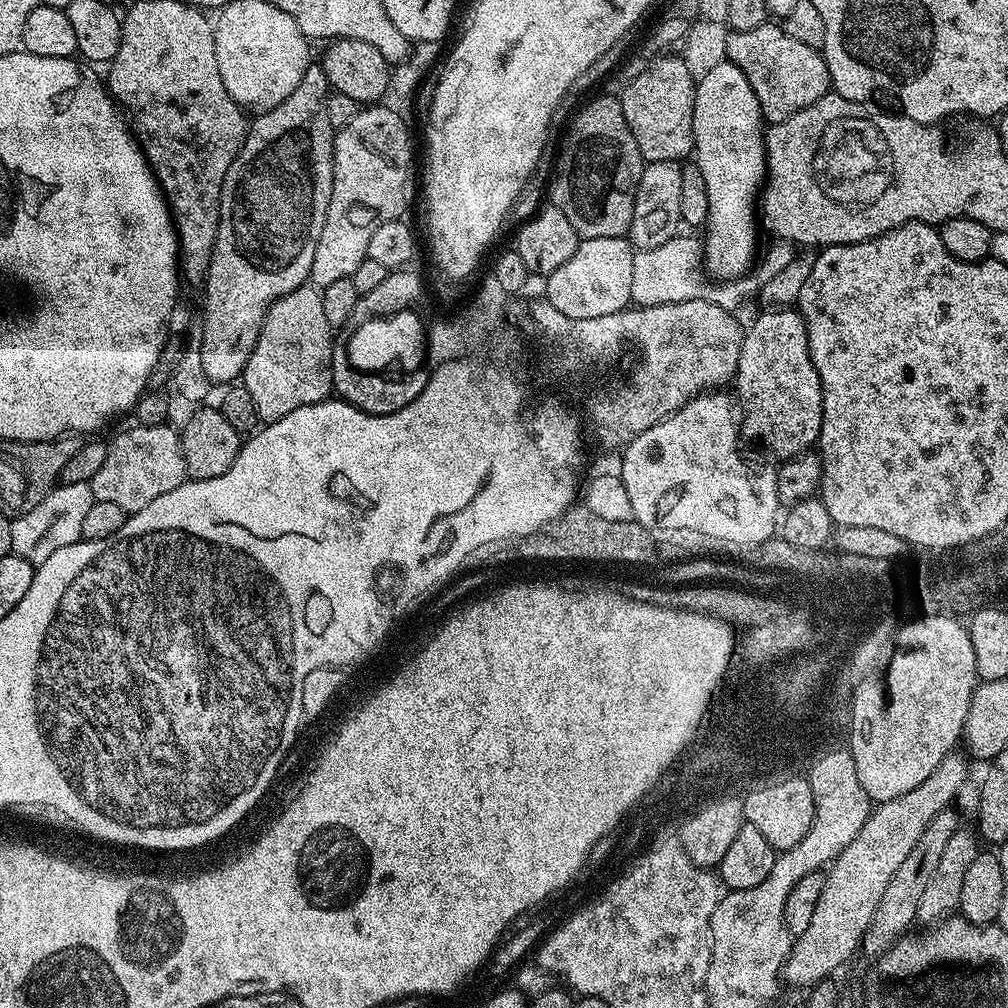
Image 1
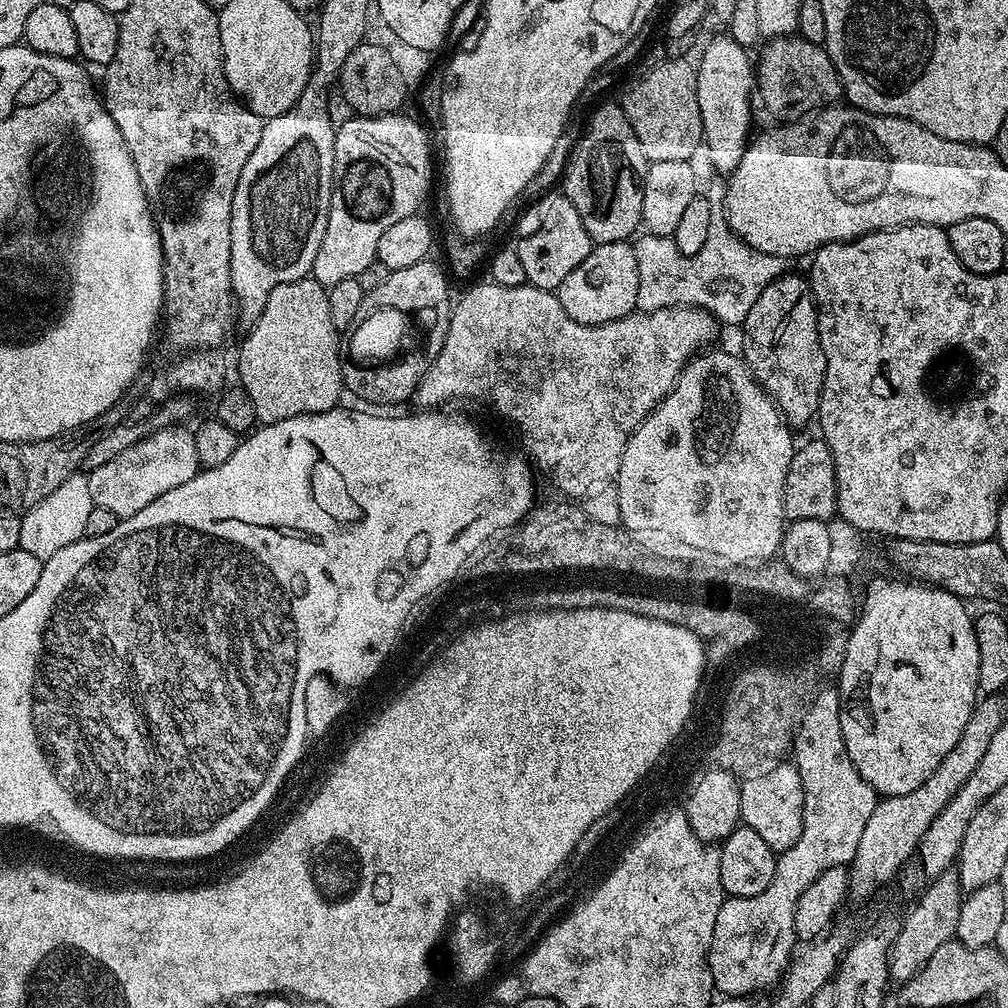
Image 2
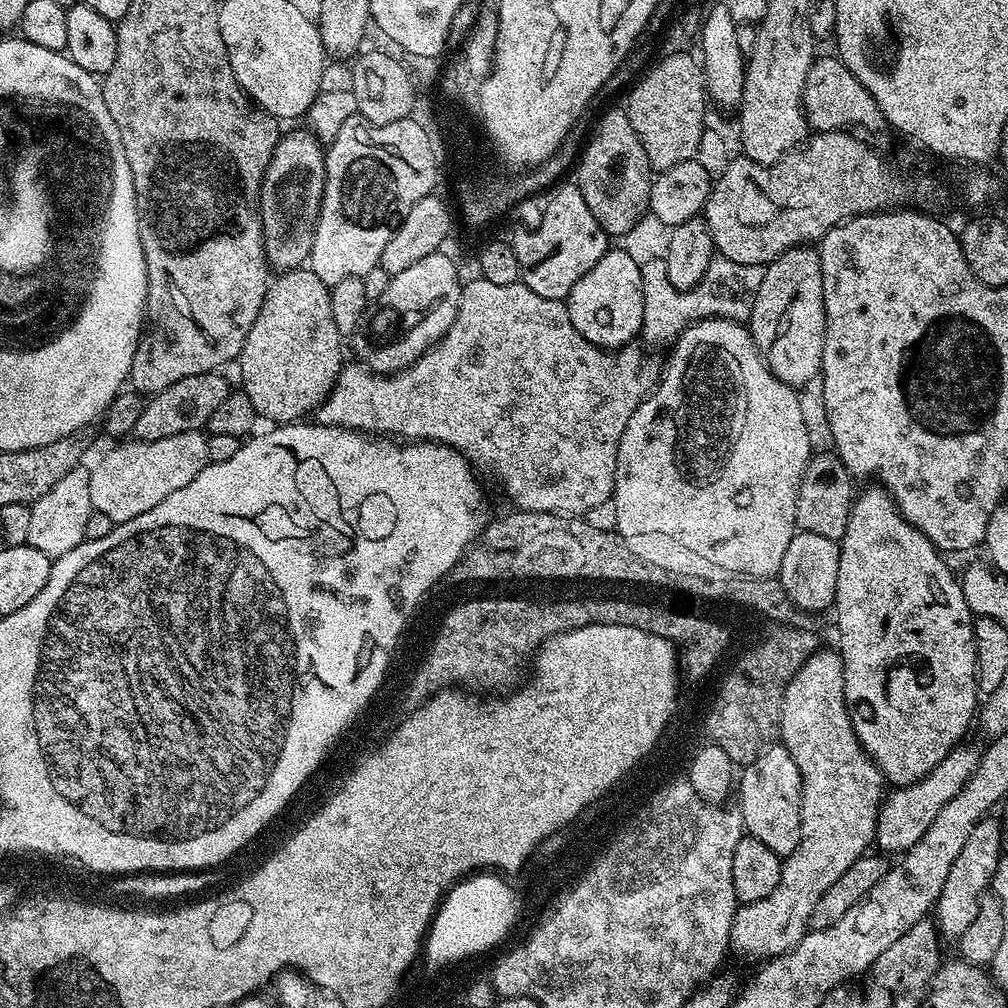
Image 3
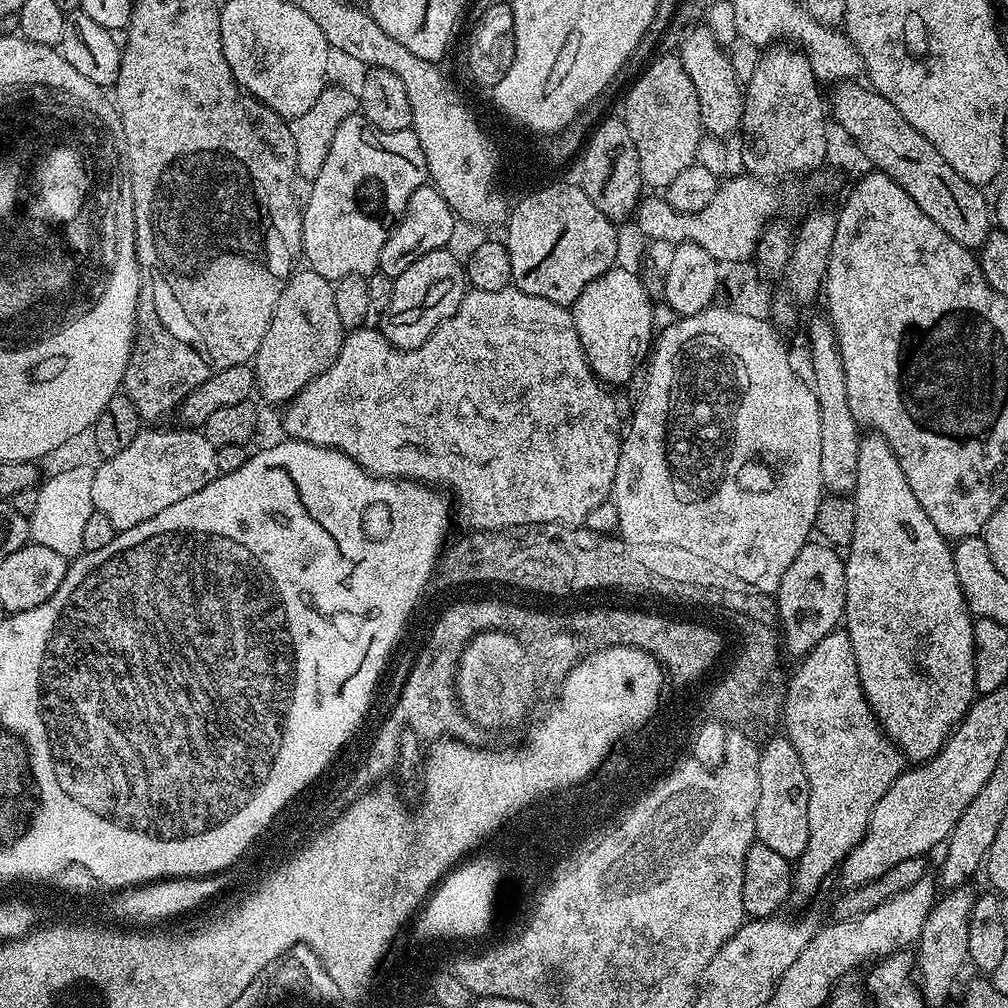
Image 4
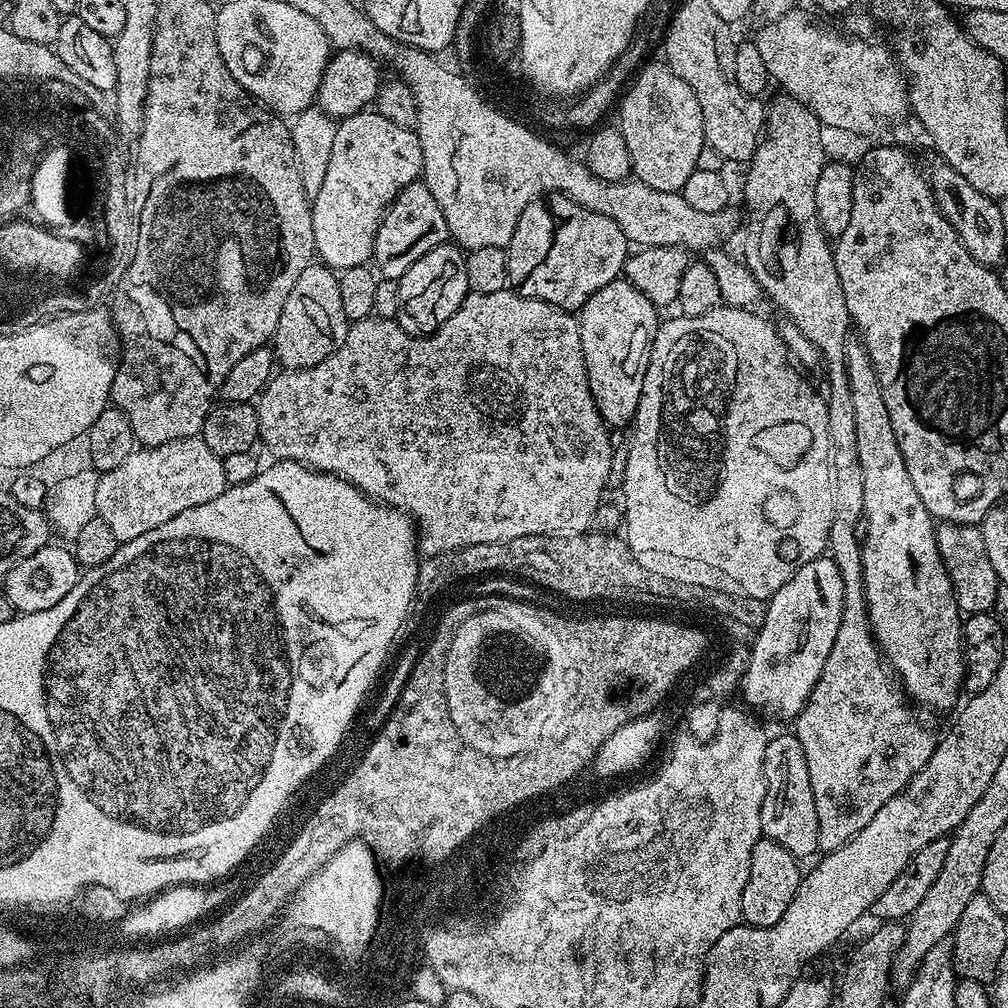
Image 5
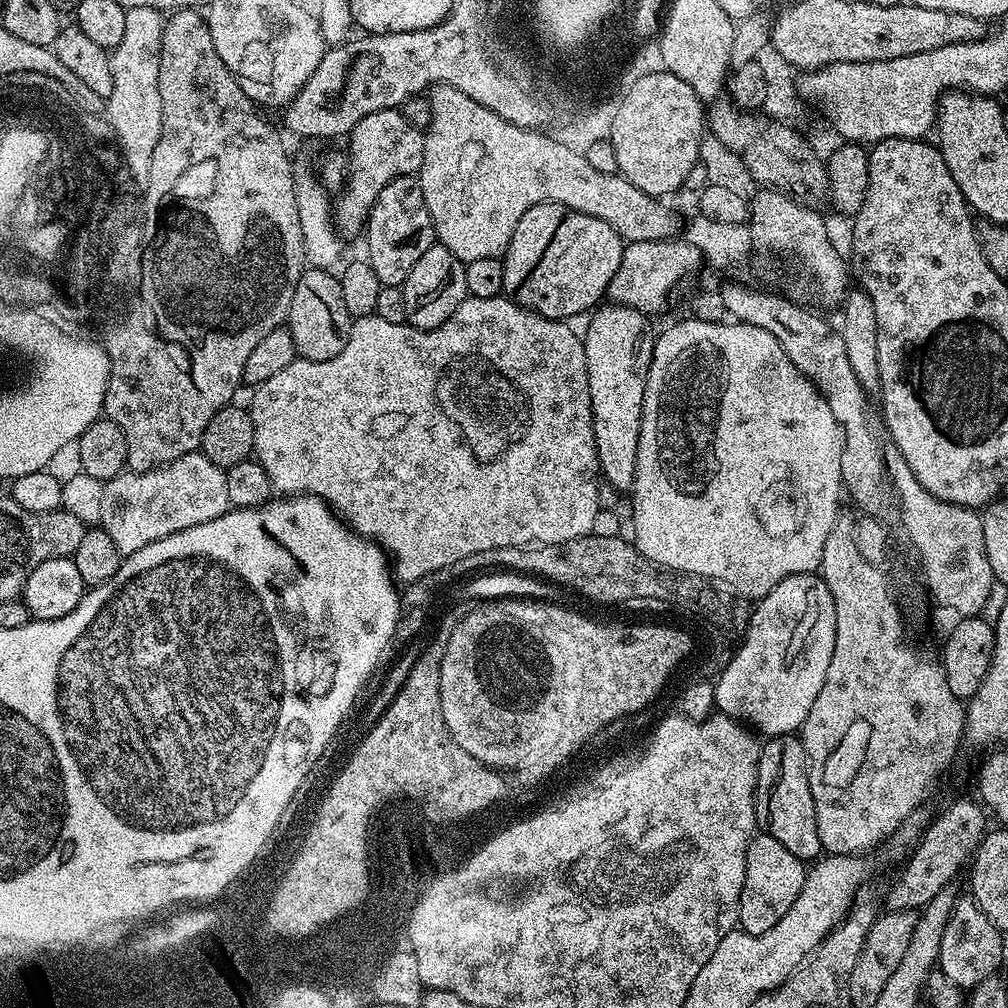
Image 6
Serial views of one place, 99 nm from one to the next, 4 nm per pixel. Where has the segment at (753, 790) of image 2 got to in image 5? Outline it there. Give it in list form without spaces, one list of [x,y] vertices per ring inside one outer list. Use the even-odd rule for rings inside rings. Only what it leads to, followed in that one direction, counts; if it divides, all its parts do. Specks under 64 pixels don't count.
[[[791,731],[781,736],[773,735],[766,746],[764,759],[766,774],[766,798],[762,798],[762,833],[767,839],[778,842],[782,850],[790,850],[797,858],[815,857],[820,852],[818,846],[818,810],[814,810],[814,790],[810,786],[810,770],[806,770],[806,754],[802,754],[802,742]]]

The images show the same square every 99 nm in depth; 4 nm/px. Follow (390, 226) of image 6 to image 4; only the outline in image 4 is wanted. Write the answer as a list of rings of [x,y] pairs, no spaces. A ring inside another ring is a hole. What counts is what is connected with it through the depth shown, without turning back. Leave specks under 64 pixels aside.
[[[424,183],[414,194],[410,194],[410,202],[406,202],[406,210],[396,221],[395,228],[386,238],[386,246],[382,246],[380,267],[378,271],[390,277],[398,277],[402,270],[410,270],[422,254],[430,254],[430,250],[448,248],[451,245],[452,235],[456,232],[458,218],[452,213],[452,207],[442,198],[442,194],[431,183]]]

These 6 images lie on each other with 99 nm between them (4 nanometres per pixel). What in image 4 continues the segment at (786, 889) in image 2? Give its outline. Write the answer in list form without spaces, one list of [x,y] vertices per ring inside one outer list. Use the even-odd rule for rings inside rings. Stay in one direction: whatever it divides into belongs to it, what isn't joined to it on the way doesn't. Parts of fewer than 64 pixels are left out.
[[[833,630],[826,638],[822,638],[822,642],[818,642],[811,650],[802,657],[800,664],[796,668],[796,673],[792,676],[792,681],[786,684],[786,691],[782,696],[782,723],[784,722],[783,731],[786,733],[789,742],[794,746],[794,750],[798,750],[798,754],[802,758],[802,766],[806,770],[806,778],[810,786],[810,810],[808,817],[810,818],[810,842],[806,842],[806,850],[801,854],[799,860],[795,861],[794,871],[792,873],[792,893],[793,897],[800,900],[808,900],[820,887],[824,884],[824,879],[828,875],[835,873],[839,865],[850,854],[850,850],[854,846],[858,846],[858,842],[868,832],[868,823],[870,822],[870,814],[872,808],[878,806],[878,802],[882,798],[882,794],[886,794],[886,790],[890,790],[900,773],[905,771],[906,757],[893,740],[888,739],[883,728],[880,727],[876,716],[872,712],[872,707],[868,705],[868,701],[864,699],[864,691],[862,690],[862,682],[858,678],[858,666],[854,662],[854,646],[850,646],[850,638],[847,631]]]

